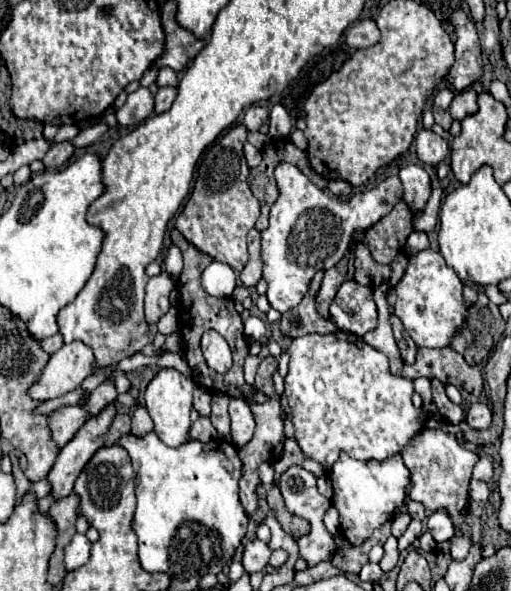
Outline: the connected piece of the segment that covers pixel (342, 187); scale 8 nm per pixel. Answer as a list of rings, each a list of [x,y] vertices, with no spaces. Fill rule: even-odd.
[[[329,181],[329,191],[333,193],[333,195],[337,195],[337,197],[349,197],[349,193],[351,193],[351,185],[347,183],[347,181]]]

